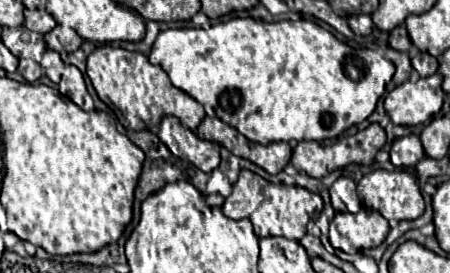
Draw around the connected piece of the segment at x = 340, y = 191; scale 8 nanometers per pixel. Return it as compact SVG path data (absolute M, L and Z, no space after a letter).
M339 177L329 188L331 204L336 212L347 211L356 214L362 209L357 194L357 185L349 177Z

